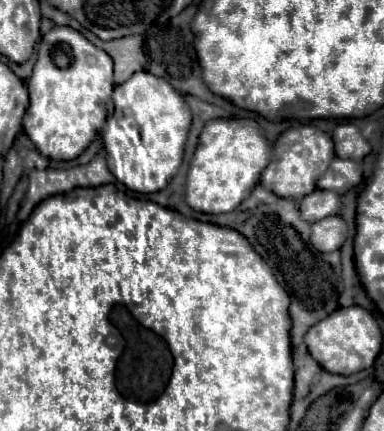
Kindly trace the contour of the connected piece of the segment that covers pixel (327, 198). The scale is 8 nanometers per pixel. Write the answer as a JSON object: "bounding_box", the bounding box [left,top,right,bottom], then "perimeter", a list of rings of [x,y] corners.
{"bounding_box":[301,190,341,222],"perimeter":[[[315,190],[301,200],[301,218],[307,222],[317,222],[319,218],[339,214],[341,200],[337,192]]]}

